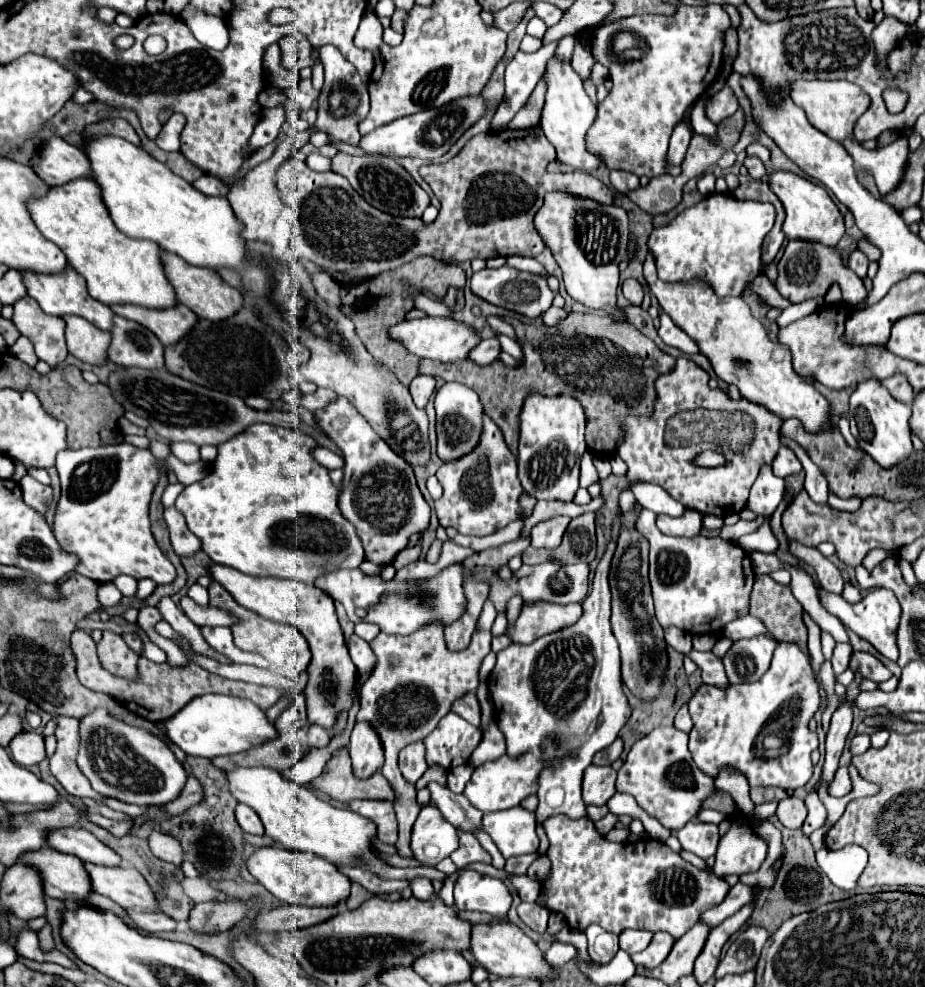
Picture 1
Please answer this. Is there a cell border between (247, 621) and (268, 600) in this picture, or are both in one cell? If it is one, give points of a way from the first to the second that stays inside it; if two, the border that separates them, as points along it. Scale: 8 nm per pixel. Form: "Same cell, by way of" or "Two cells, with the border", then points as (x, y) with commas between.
Two cells, with the border (233, 597), (240, 606), (255, 612), (258, 616), (272, 622), (284, 624)

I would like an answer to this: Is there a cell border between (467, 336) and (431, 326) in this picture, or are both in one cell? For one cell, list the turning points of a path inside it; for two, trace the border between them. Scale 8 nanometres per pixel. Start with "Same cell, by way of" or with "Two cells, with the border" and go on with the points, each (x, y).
Same cell, by way of (448, 334)

